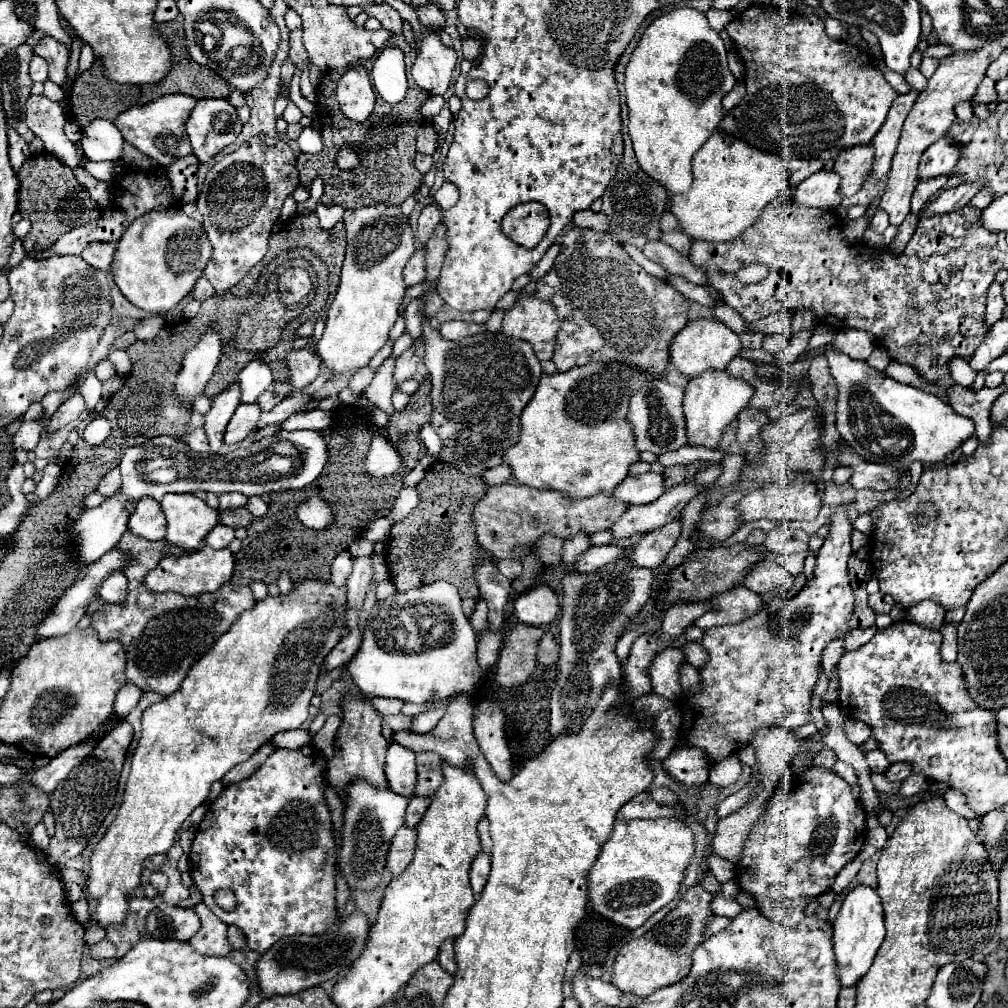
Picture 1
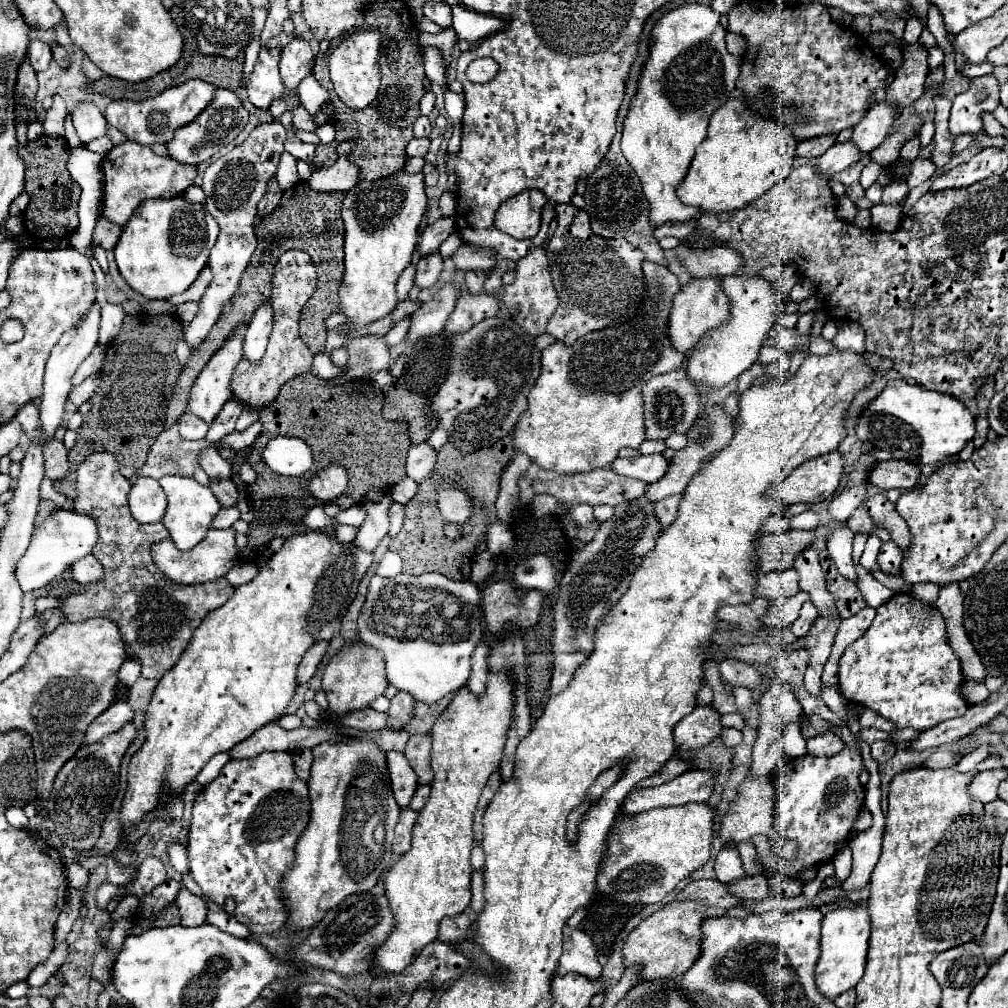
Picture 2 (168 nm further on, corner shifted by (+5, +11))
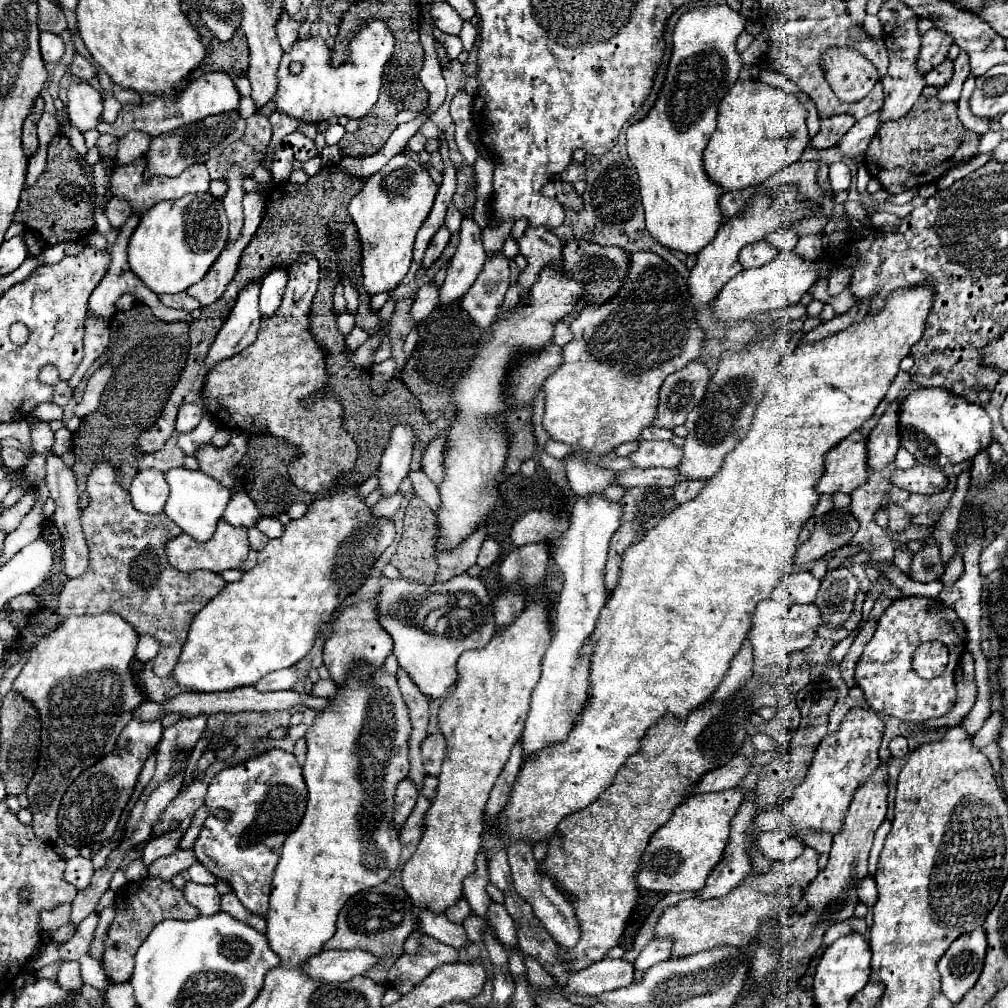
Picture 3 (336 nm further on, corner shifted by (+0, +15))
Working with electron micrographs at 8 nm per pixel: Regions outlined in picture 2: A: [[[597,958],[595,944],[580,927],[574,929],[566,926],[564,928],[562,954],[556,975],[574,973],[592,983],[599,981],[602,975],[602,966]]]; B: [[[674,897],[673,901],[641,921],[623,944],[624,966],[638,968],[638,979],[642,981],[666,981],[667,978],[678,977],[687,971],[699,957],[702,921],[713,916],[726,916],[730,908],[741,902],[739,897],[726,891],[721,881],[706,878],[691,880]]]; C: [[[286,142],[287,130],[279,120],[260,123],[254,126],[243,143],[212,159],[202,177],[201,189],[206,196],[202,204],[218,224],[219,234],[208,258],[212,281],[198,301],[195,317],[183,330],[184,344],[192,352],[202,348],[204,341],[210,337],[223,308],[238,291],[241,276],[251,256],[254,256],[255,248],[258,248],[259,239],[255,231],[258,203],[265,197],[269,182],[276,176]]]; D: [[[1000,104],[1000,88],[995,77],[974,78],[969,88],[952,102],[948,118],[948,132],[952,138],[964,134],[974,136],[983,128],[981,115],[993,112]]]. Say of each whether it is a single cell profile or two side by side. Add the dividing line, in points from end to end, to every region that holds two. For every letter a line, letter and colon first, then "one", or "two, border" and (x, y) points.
A: one
B: one
C: one
D: one

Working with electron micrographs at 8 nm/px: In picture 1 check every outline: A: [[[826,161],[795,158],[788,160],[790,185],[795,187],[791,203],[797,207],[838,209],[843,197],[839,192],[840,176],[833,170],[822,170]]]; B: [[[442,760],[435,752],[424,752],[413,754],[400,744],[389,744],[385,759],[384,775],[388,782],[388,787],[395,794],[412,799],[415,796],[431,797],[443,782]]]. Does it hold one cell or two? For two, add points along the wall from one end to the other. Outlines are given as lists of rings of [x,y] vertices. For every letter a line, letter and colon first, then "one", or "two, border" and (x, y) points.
A: two, border (821, 170), (806, 177), (795, 187)
B: two, border (416, 754), (414, 757), (416, 768), (415, 794)

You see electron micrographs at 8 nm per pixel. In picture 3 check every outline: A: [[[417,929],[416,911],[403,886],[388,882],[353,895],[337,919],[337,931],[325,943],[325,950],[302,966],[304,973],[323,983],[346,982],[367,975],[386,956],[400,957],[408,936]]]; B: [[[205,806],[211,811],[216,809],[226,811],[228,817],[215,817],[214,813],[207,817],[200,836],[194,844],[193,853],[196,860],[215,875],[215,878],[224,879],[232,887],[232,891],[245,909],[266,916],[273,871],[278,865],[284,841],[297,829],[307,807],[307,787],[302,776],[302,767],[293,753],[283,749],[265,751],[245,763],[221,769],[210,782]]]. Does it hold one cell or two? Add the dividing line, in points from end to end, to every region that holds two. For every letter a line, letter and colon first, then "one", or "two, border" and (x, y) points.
A: two, border (325, 950), (333, 948), (361, 948), (374, 953), (380, 959)
B: one

